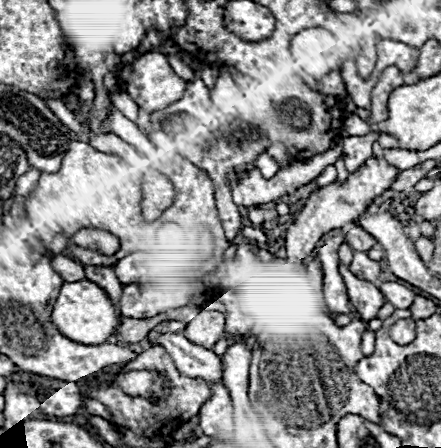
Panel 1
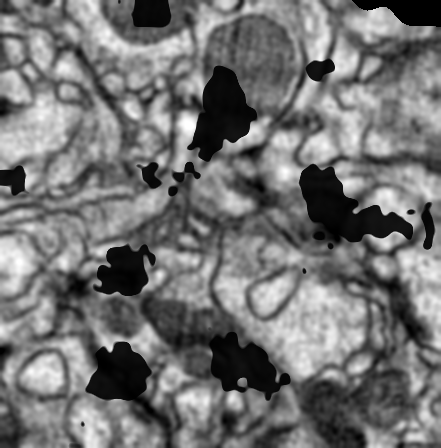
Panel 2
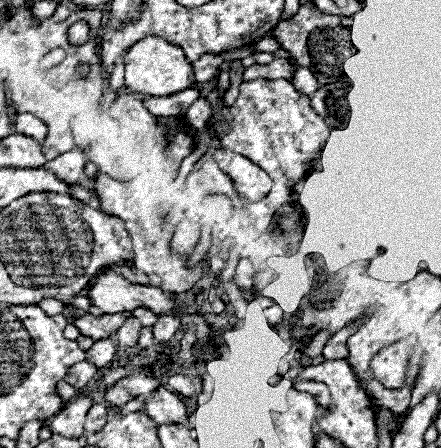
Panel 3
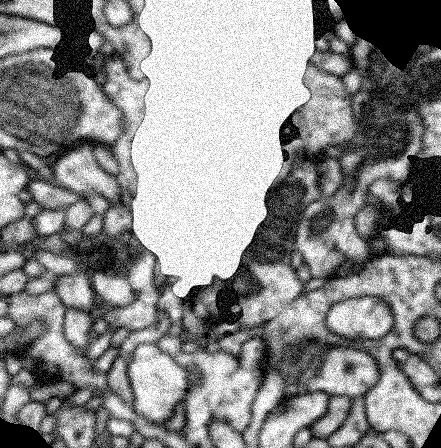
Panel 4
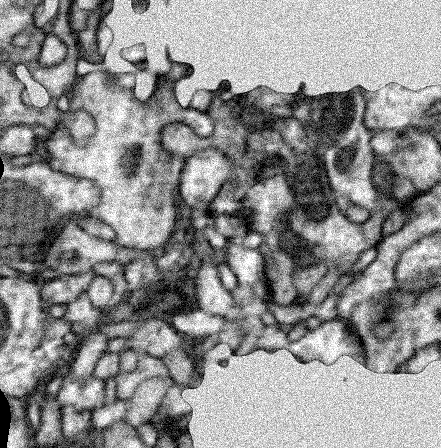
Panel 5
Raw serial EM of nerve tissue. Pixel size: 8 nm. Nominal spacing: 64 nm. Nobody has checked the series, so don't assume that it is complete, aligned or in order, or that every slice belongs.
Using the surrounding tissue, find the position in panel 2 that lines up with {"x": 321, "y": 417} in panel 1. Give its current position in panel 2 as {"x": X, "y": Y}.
{"x": 247, "y": 23}

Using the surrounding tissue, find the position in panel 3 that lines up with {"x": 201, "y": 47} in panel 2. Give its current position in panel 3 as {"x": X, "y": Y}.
{"x": 33, "y": 295}

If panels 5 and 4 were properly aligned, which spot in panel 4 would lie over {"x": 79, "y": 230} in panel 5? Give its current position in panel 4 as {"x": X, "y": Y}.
{"x": 90, "y": 149}

